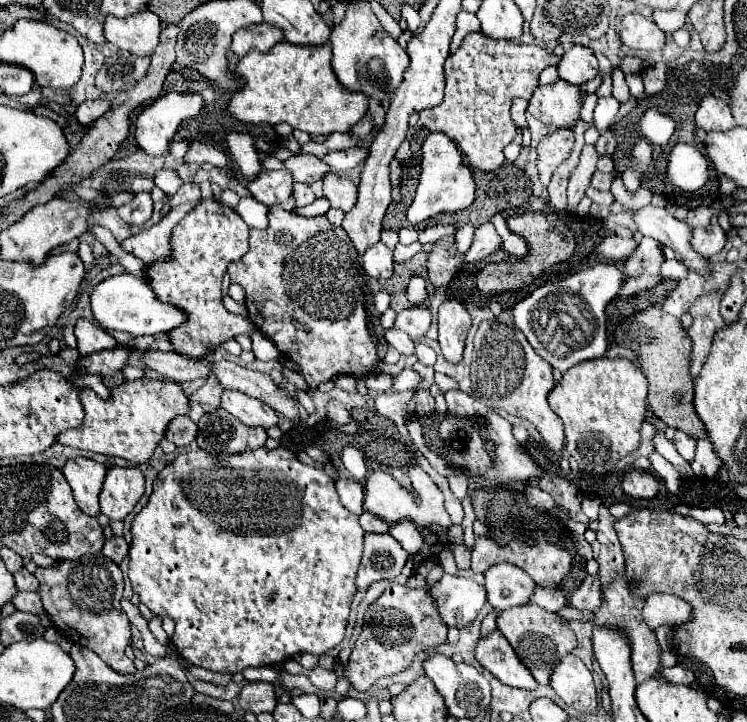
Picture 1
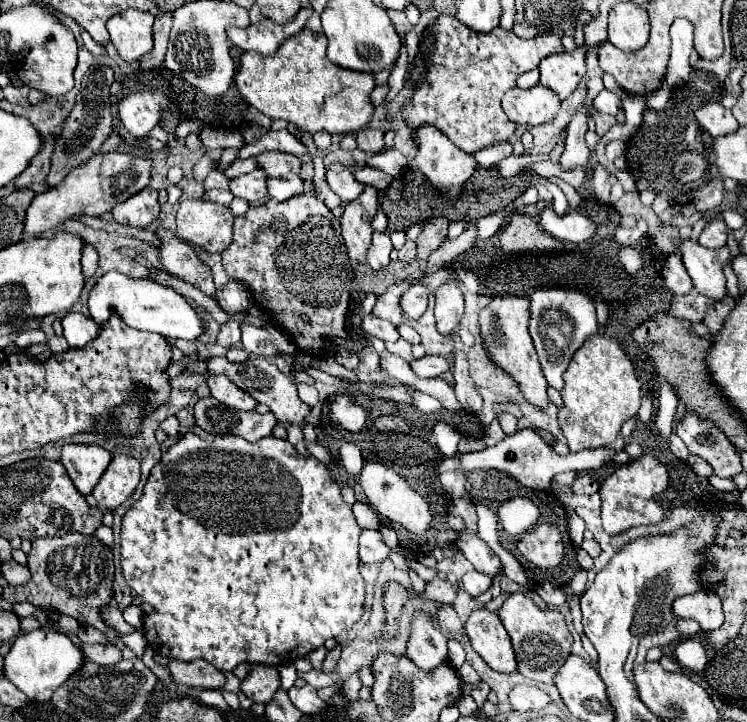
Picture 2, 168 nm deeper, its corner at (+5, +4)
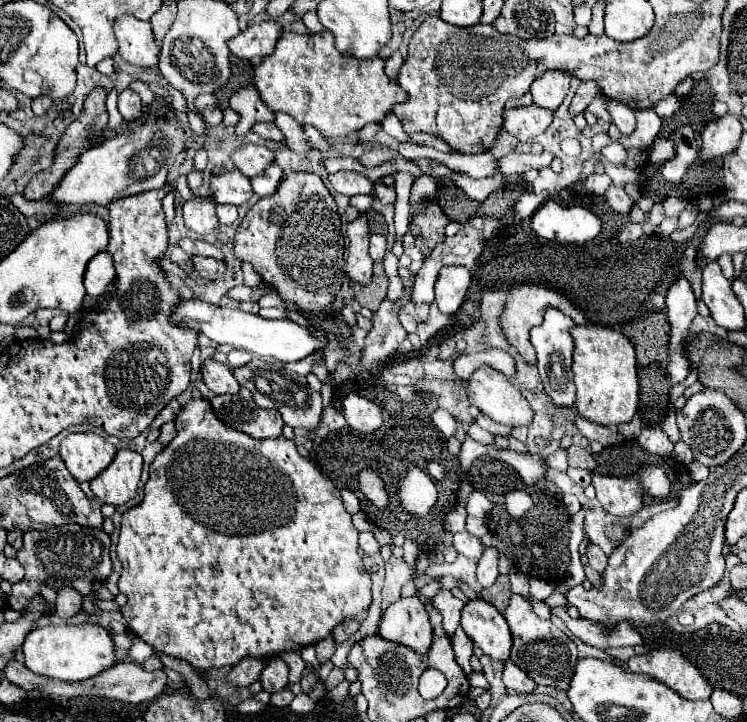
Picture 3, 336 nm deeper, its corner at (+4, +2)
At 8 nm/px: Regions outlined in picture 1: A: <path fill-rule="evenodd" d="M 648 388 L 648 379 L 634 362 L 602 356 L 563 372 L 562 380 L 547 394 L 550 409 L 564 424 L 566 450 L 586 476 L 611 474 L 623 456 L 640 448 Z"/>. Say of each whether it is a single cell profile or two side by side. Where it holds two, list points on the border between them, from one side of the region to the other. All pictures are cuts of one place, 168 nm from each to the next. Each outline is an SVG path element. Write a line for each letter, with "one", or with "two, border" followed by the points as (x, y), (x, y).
A: one

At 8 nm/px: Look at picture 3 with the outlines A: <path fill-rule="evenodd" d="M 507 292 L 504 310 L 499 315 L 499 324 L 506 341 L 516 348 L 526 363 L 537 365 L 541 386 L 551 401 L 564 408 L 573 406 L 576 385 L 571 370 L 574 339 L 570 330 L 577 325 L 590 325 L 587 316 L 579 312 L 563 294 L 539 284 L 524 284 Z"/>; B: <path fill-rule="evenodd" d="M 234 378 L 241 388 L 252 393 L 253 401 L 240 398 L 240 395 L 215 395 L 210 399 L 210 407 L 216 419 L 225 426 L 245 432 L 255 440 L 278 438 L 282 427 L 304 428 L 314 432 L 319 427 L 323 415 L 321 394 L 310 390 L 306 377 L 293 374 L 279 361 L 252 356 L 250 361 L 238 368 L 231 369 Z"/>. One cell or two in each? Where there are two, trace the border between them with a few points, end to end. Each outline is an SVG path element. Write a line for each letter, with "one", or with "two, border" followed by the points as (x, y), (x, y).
A: two, border (576, 325), (561, 308), (549, 305), (541, 322), (528, 333), (537, 364)
B: two, border (253, 401), (261, 407), (273, 408), (285, 424)

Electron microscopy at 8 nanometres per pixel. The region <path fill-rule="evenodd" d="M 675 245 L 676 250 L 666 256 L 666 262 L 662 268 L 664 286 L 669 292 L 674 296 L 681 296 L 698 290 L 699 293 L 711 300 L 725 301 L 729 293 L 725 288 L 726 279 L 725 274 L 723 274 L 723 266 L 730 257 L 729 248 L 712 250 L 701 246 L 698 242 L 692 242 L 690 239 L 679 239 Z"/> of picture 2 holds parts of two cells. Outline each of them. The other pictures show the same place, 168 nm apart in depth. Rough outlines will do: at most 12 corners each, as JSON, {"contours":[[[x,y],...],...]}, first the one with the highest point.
{"contours":[[[690,239],[675,245],[694,290],[725,301],[723,266],[729,248],[712,250]],[[676,250],[662,268],[664,286],[674,296],[689,294],[693,281]]]}

